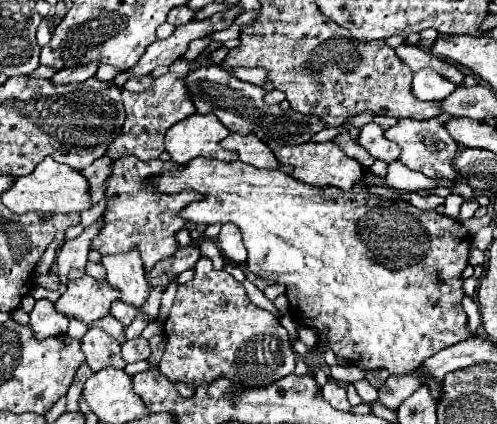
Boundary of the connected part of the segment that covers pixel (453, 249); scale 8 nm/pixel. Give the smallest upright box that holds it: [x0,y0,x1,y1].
[146,158,470,376]

